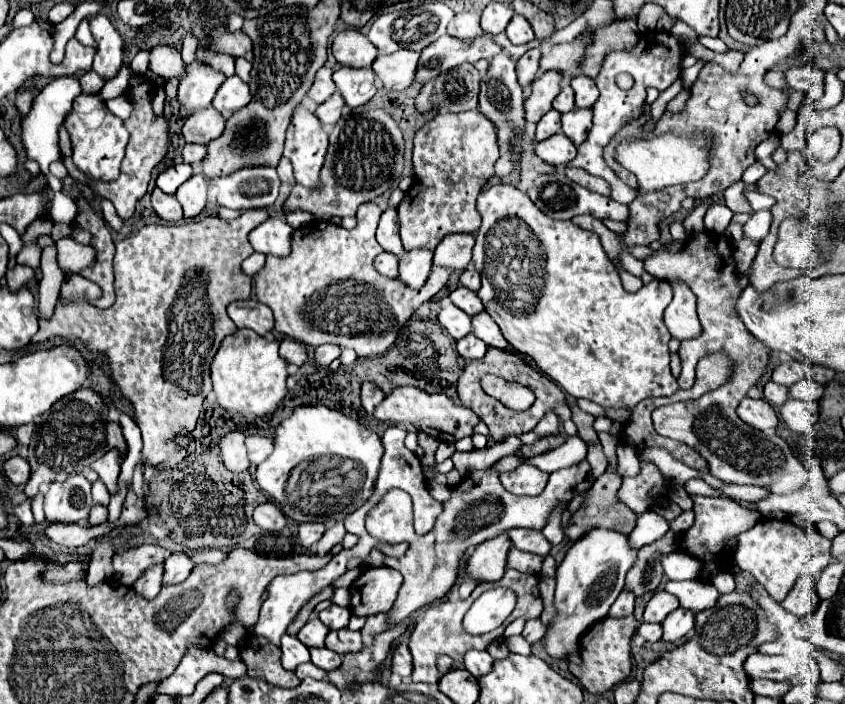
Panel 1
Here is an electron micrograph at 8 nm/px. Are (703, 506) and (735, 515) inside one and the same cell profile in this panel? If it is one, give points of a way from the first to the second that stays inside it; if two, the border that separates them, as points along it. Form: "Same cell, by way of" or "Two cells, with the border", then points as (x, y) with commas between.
Same cell, by way of (719, 515)

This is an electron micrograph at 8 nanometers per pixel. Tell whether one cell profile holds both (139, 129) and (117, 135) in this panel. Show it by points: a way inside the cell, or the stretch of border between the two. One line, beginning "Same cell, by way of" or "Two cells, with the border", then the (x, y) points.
Two cells, with the border (86, 180), (108, 184), (116, 181), (120, 176), (122, 161), (124, 160), (125, 150), (129, 141), (129, 133), (123, 120)

